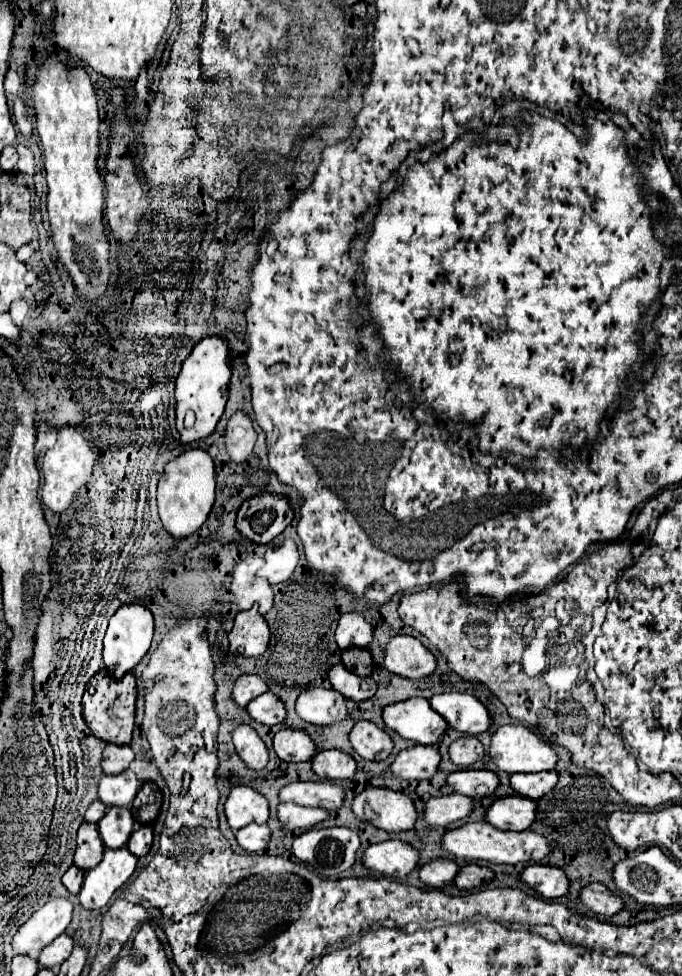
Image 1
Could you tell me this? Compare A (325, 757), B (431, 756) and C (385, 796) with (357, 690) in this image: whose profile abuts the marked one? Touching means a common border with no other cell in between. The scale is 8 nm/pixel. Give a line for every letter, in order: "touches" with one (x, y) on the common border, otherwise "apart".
A: apart
B: apart
C: apart

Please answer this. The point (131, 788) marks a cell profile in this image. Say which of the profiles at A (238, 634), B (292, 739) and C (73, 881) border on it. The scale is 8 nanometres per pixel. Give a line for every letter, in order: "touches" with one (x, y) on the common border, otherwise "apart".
A: apart
B: apart
C: apart

